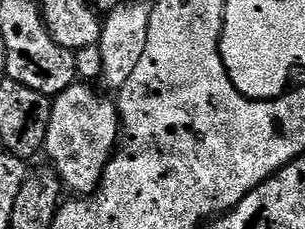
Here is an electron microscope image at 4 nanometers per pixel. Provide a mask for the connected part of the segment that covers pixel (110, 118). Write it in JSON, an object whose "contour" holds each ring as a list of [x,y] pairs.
{"contour":[[[76,83],[51,102],[45,154],[50,168],[75,195],[90,195],[99,186],[103,172],[121,141],[121,122],[116,102],[94,93],[87,83]]]}

